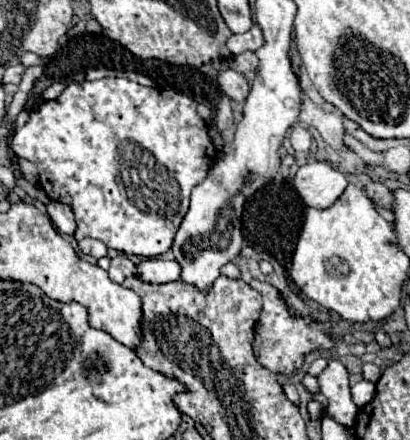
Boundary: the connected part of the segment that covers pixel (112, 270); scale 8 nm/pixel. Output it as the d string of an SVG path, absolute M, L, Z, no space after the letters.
M120 254L120 256L112 258L112 264L108 268L108 274L110 274L110 280L112 282L122 284L128 276L134 276L136 274L136 266L134 266L134 262L128 256Z

